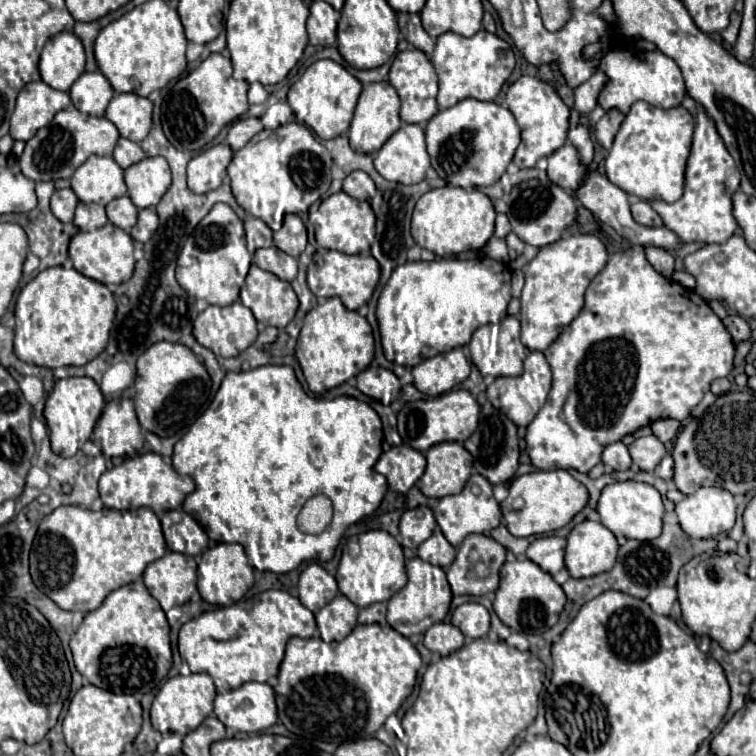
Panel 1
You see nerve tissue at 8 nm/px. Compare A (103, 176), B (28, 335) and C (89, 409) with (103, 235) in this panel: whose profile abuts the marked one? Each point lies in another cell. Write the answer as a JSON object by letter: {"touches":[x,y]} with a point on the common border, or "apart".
{"A":"apart","B":{"touches":[88,276]},"C":"apart"}

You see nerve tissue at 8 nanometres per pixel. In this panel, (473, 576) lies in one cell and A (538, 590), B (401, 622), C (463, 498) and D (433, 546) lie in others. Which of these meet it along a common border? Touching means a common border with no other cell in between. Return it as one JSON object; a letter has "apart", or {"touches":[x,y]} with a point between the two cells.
{"A":{"touches":[499,579]},"B":{"touches":[448,583]},"C":{"touches":[471,534]},"D":{"touches":[453,560]}}

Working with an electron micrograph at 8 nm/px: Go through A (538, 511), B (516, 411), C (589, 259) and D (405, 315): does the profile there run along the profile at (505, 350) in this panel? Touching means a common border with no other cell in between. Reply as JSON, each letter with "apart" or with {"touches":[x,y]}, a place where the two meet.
{"A":"apart","B":{"touches":[516,375]},"C":{"touches":[519,335]},"D":{"touches":[484,325]}}

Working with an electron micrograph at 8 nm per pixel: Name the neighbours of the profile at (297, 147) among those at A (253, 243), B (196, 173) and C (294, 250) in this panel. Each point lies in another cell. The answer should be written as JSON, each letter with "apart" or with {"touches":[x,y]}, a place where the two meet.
{"A":{"touches":[264,222]},"B":{"touches":[228,165]},"C":{"touches":[284,217]}}

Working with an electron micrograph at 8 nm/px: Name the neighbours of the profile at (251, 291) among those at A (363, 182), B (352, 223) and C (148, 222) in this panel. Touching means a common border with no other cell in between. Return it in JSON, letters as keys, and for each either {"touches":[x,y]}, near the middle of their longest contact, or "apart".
{"A":"apart","B":"apart","C":"apart"}

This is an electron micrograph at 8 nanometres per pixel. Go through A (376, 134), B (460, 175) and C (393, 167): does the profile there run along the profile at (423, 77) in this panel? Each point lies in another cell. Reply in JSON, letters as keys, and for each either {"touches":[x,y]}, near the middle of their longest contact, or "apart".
{"A":{"touches":[399,98]},"B":{"touches":[431,118]},"C":{"touches":[412,123]}}

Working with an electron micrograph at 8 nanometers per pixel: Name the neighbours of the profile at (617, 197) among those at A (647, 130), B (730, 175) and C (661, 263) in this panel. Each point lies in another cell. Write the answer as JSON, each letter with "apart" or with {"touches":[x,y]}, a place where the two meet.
{"A":{"touches":[617,186]},"B":{"touches":[675,232]},"C":{"touches":[659,246]}}

